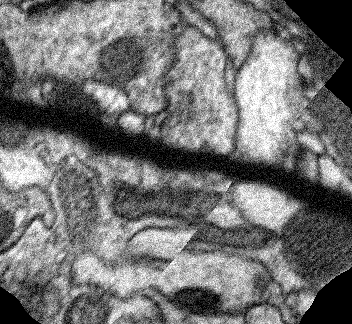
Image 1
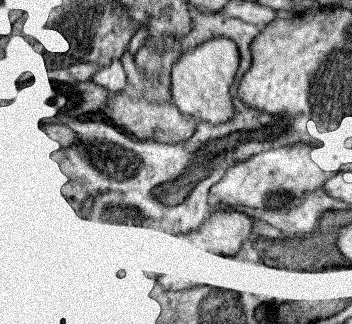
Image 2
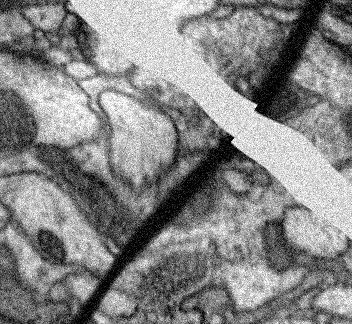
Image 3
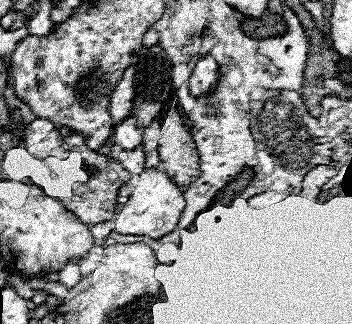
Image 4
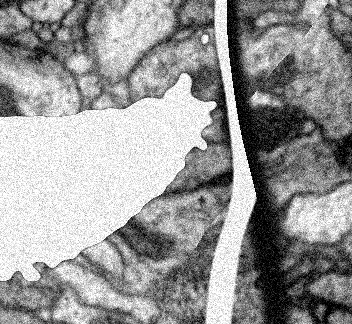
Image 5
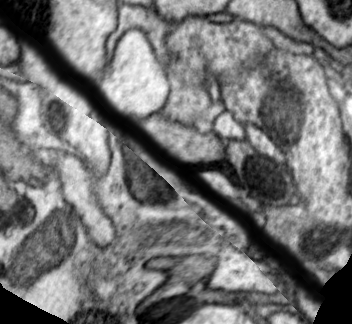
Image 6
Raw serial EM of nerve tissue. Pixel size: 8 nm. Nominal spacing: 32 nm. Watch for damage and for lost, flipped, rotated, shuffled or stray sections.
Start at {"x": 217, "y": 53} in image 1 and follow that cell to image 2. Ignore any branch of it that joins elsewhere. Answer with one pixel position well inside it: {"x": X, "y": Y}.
{"x": 163, "y": 10}

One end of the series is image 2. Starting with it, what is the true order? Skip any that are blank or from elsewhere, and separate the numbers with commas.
2, 6, 3, 1, 5, 4

